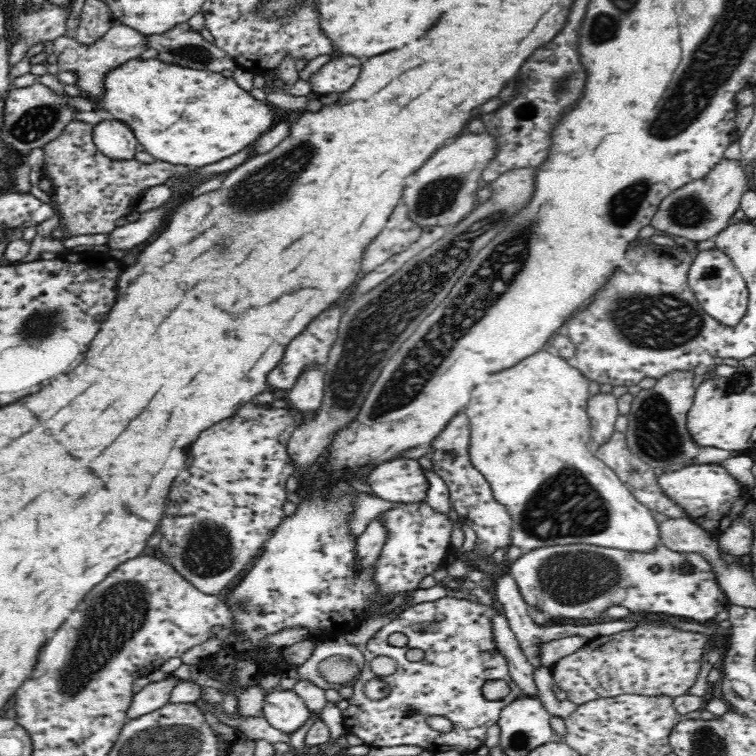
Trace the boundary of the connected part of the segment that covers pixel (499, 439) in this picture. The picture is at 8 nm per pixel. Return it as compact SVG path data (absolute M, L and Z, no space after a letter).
M538 352L522 360L522 364L516 364L514 368L506 372L492 374L472 396L470 404L466 406L466 414L470 418L470 428L472 436L469 442L469 459L484 476L484 479L491 487L494 500L498 501L506 508L506 512L511 518L510 544L520 548L522 553L538 548L548 548L548 546L562 546L568 544L590 544L602 548L619 548L623 551L649 551L658 545L659 532L657 522L652 516L652 511L644 506L632 495L629 488L618 479L618 475L607 467L596 455L595 445L591 435L591 424L587 415L587 404L590 396L588 391L588 381L576 367L562 357L556 357L548 352Z

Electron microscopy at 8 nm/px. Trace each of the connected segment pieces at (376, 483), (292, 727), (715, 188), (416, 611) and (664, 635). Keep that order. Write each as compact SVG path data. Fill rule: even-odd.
M403 457L378 465L369 472L367 483L376 496L404 504L422 504L431 486L420 462Z
M274 688L266 698L263 717L272 728L290 736L300 730L311 715L307 705L294 692L279 692Z
M724 159L714 170L710 170L706 178L694 180L661 200L661 206L651 226L669 237L682 237L696 243L708 241L725 230L728 220L739 209L740 200L748 188L748 180L739 160Z
M447 595L434 601L416 603L406 609L405 612L405 616L394 618L385 623L368 641L365 649L362 650L365 665L361 673L356 677L357 682L353 687L354 695L348 700L350 707L343 716L346 731L358 736L358 738L363 740L364 744L368 744L372 748L396 747L406 744L408 746L422 747L422 749L432 754L449 750L460 751L464 755L475 754L486 742L488 729L491 726L499 725L503 708L523 694L523 689L512 679L502 654L498 654L498 668L488 668L486 670L486 650L494 647L491 618L495 613L495 609L490 605L468 601L466 597ZM394 632L402 632L402 634L408 636L406 646L398 647L388 643L388 636ZM412 648L418 648L418 650L424 652L424 658L421 661L413 662L408 660L406 652L412 650ZM378 656L388 656L388 658L395 660L396 670L393 674L379 677L372 671L370 662L374 658L378 658ZM374 678L381 678L382 682L390 687L390 692L385 698L372 700L370 696L366 696L365 685L370 680L374 680ZM494 679L504 680L510 687L510 692L502 700L487 700L482 692L486 681ZM429 715L447 717L456 724L456 729L449 734L442 734L442 732L432 730L426 724L426 719Z
M638 627L589 640L580 650L564 656L551 667L553 683L564 690L567 700L582 705L603 697L636 694L641 696L668 696L670 699L690 693L702 670L702 654L706 654L711 639L702 633L678 631L670 627Z

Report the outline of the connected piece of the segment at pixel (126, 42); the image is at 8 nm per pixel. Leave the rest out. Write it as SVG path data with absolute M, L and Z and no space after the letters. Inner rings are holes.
M115 24L108 32L92 46L82 46L76 39L68 36L60 36L53 40L53 50L57 58L60 71L70 70L78 75L76 83L82 90L84 96L90 100L98 98L103 93L103 78L109 68L121 65L130 59L135 59L150 48L150 39L146 33L138 32L134 27L126 24Z

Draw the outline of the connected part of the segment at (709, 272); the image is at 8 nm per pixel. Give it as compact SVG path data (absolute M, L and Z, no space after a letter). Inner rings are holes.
M719 249L697 251L692 257L687 276L690 290L704 311L722 324L731 327L741 321L747 309L749 292L746 282L728 255Z

